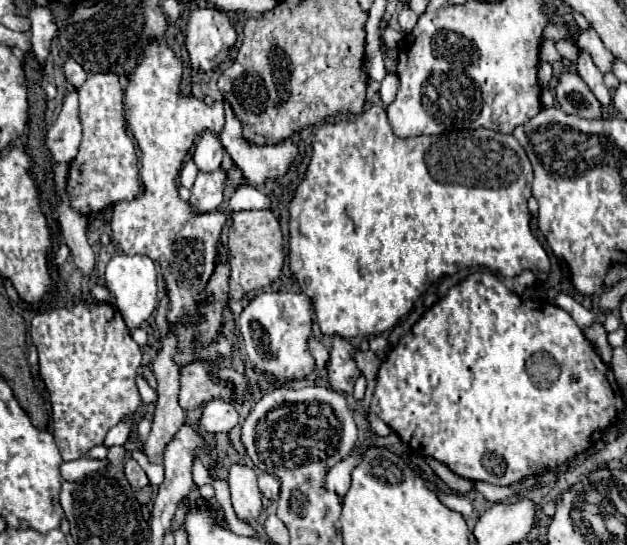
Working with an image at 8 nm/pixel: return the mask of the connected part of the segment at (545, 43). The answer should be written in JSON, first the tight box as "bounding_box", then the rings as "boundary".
{"bounding_box":[540,40,562,64],"boundary":[[[542,40],[542,44],[540,44],[540,60],[548,62],[548,64],[554,64],[554,62],[562,60],[560,52],[556,50],[554,40]]]}

